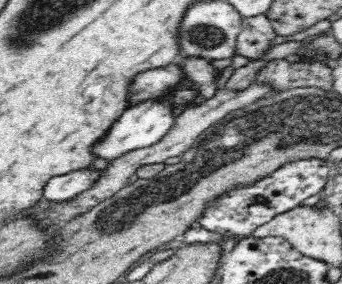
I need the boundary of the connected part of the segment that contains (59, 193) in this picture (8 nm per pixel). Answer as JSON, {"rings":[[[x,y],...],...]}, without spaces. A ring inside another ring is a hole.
{"rings":[[[94,167],[79,168],[62,176],[50,178],[43,188],[43,199],[48,201],[68,201],[76,198],[84,190],[92,188],[104,176],[104,169]]]}

